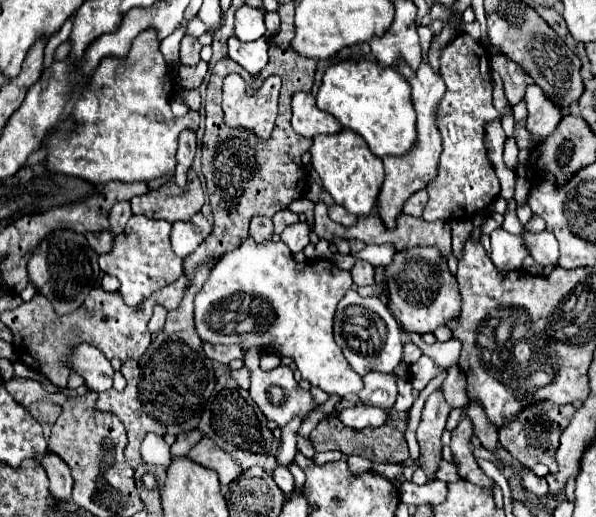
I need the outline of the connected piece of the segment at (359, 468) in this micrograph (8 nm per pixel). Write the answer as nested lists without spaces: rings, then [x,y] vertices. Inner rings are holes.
[[[349,456],[347,459],[347,464],[349,466],[350,472],[354,475],[360,475],[371,469],[372,461],[359,456]]]

